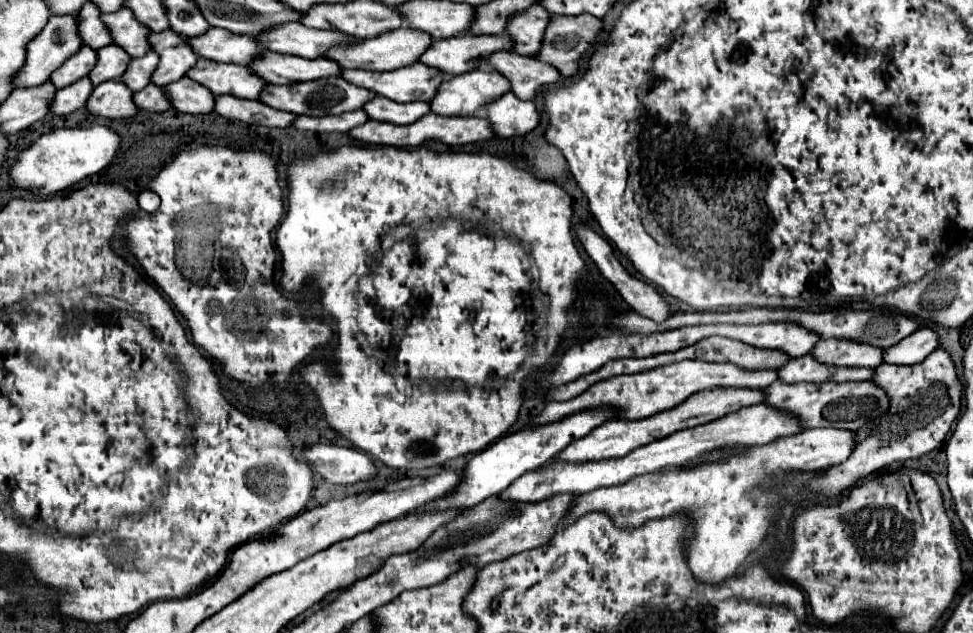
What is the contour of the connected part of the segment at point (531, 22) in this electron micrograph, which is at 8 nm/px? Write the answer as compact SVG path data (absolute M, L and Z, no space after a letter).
M534 5L534 9L526 9L526 13L518 13L514 21L510 21L508 35L514 37L514 51L522 55L540 53L544 43L544 33L552 15L542 9L542 5Z

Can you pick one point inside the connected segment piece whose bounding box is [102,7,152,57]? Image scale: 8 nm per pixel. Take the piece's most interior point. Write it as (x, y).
(129, 33)

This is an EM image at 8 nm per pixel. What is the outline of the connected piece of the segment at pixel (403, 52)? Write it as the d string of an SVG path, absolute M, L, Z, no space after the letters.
M402 25L402 29L384 33L382 37L374 37L374 39L366 39L360 41L354 47L338 47L338 49L330 49L328 59L338 61L344 69L368 69L368 71L392 71L394 67L408 67L412 63L416 63L422 53L432 45L432 37L426 35L424 31L418 29L410 29L406 25Z

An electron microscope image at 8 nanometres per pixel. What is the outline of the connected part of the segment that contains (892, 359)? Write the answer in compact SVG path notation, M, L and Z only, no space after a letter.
M922 327L914 331L910 337L902 339L898 345L886 349L884 363L896 365L914 365L924 361L940 343L938 333L932 327Z

